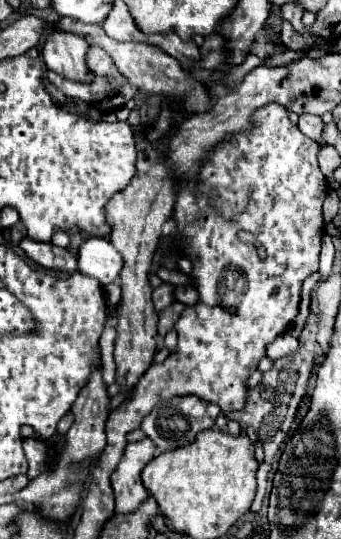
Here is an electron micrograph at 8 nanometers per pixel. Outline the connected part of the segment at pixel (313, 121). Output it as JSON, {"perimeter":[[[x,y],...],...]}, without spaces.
{"perimeter":[[[302,114],[298,118],[298,128],[304,136],[308,138],[314,138],[314,140],[320,140],[320,134],[322,134],[322,128],[324,128],[324,122],[320,116],[312,116],[312,114]]]}

